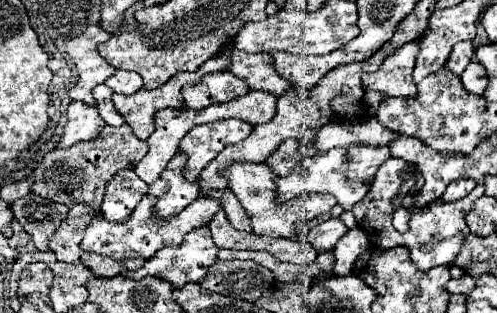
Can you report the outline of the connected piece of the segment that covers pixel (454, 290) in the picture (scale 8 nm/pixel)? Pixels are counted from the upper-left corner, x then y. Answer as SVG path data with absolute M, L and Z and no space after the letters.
M464 274L462 278L458 278L458 280L450 280L448 284L446 284L446 290L448 290L448 294L470 294L472 290L474 290L474 278L470 276L470 274Z

